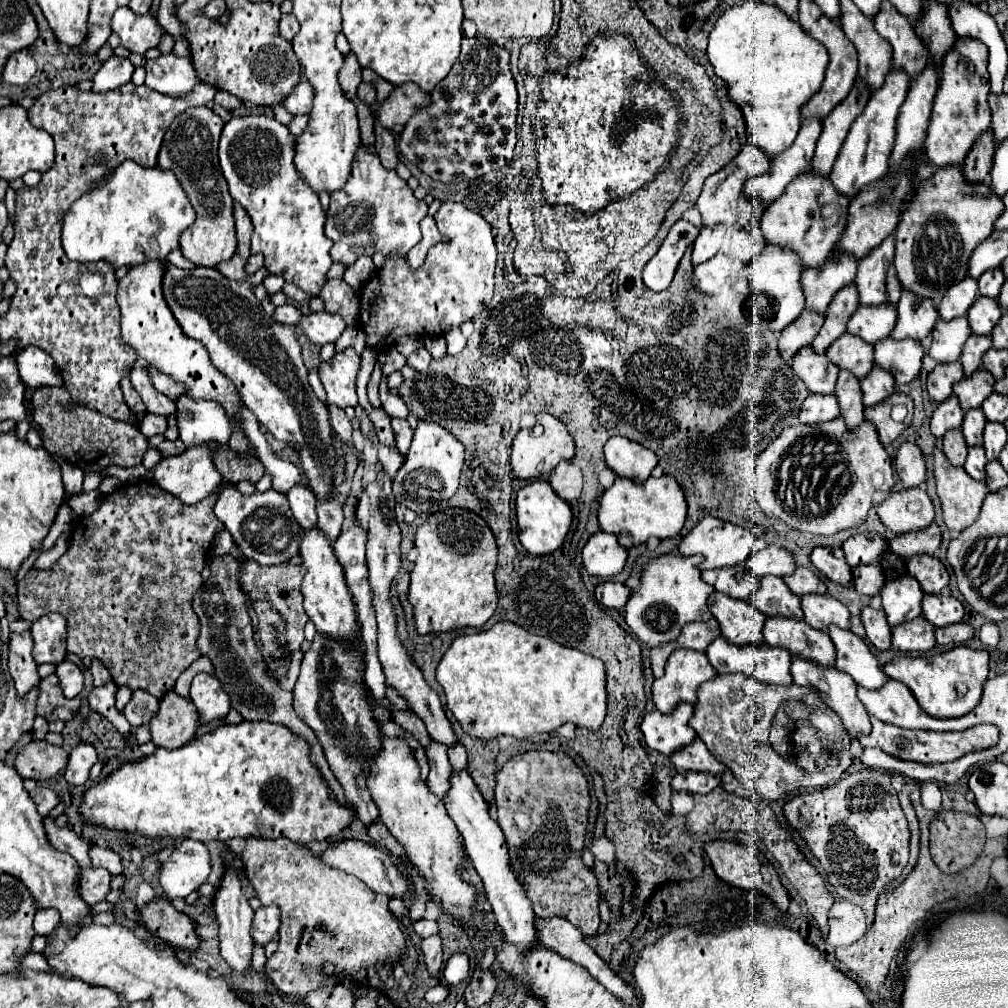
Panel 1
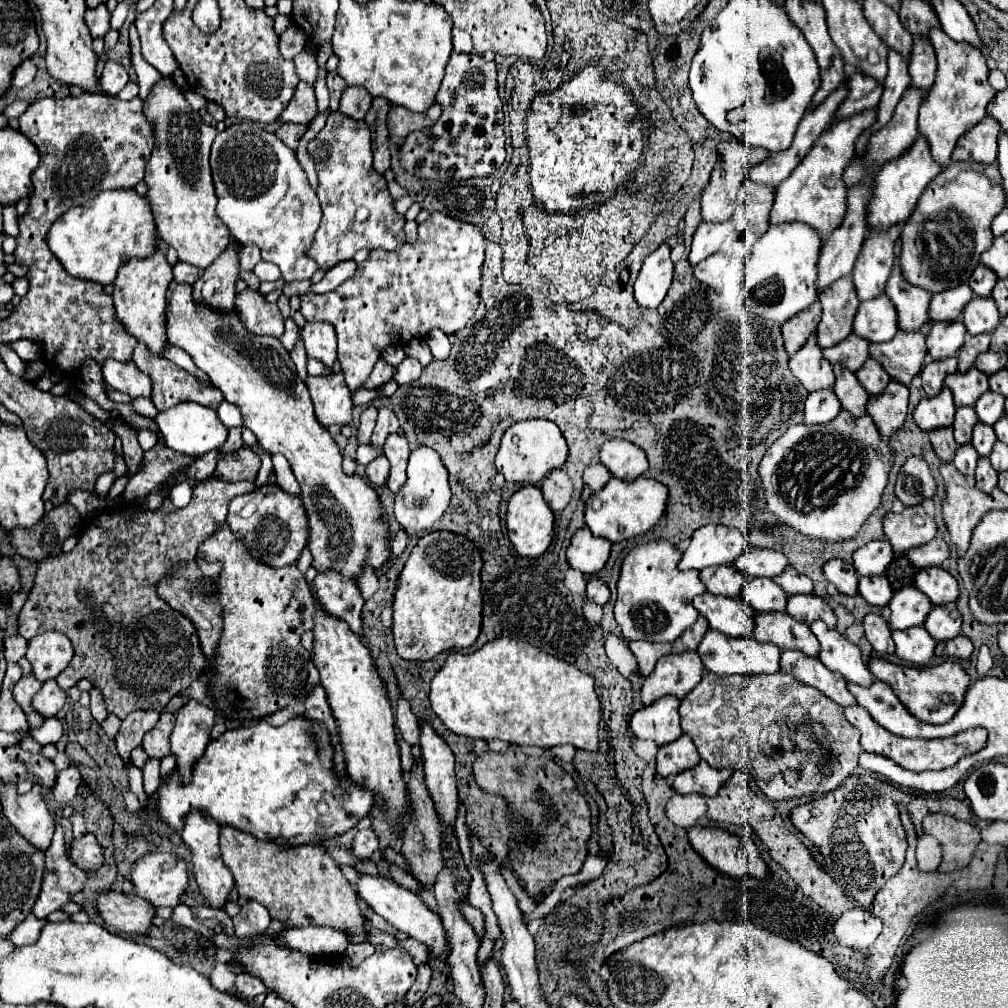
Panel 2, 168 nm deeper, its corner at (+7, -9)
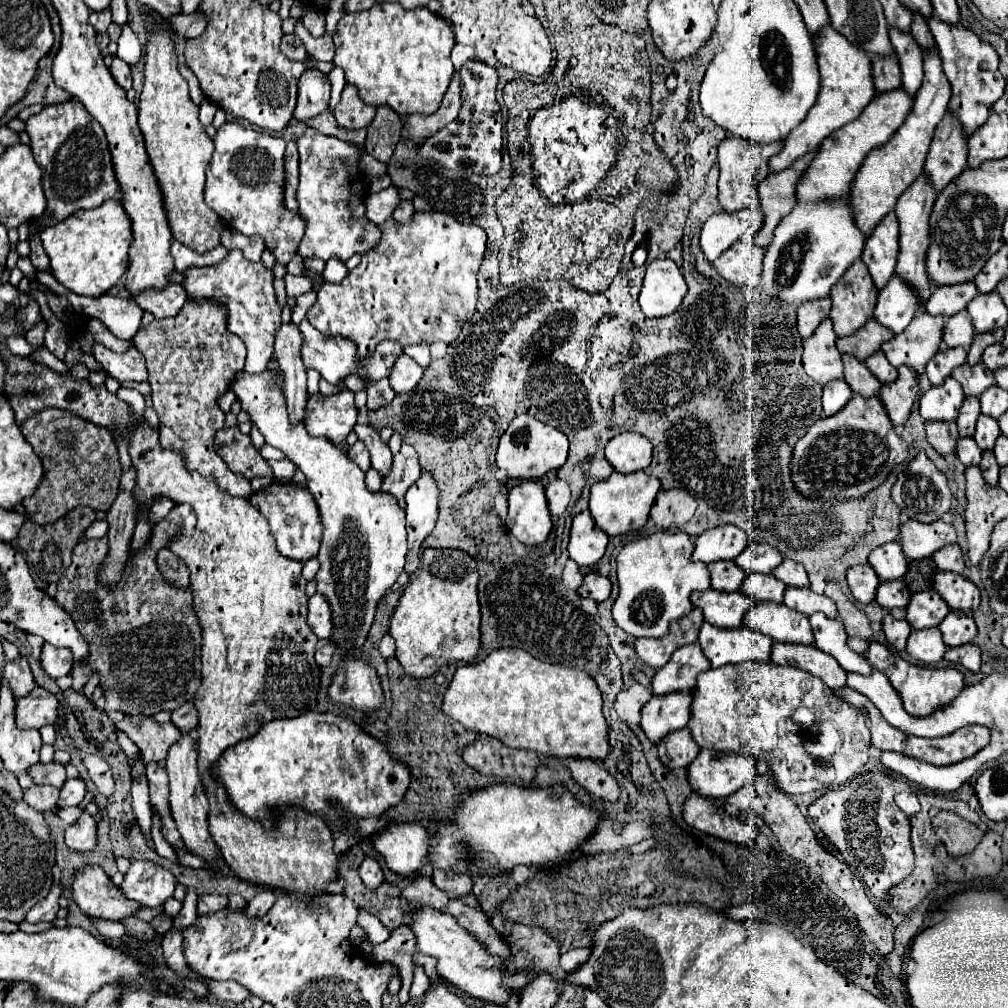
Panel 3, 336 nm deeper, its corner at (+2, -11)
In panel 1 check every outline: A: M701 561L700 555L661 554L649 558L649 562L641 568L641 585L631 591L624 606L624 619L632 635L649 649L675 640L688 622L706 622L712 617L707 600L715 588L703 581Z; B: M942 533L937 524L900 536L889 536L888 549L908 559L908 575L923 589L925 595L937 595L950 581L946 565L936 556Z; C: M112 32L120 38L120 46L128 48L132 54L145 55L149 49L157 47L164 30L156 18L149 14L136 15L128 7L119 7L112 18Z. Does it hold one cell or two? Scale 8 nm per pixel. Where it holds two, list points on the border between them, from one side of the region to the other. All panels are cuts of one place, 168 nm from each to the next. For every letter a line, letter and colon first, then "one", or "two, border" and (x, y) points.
A: one
B: two, border (935, 555), (920, 553), (912, 555), (908, 559)
C: one

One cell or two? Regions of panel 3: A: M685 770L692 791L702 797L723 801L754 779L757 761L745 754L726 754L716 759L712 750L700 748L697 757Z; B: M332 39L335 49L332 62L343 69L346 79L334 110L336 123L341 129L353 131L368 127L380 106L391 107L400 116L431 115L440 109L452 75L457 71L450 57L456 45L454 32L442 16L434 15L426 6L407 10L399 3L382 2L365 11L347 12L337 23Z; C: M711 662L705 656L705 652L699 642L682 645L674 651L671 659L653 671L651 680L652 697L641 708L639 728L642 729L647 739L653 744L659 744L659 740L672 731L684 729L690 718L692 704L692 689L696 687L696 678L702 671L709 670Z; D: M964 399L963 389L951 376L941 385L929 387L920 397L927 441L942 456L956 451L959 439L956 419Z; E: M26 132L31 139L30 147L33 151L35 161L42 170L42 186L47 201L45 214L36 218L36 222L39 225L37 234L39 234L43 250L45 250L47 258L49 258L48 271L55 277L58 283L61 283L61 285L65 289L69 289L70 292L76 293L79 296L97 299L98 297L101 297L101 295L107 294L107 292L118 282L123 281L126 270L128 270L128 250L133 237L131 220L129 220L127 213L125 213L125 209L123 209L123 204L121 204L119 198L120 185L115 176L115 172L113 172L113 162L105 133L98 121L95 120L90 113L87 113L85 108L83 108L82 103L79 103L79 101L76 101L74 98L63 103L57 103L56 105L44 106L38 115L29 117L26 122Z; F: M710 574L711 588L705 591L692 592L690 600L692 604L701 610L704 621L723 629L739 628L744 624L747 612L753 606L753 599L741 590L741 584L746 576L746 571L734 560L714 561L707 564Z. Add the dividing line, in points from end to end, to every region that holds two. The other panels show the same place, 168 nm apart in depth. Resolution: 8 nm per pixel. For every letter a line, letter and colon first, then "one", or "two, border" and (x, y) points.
A: one
B: two, border (346, 83), (348, 82), (353, 85), (357, 90), (358, 96), (375, 108)
C: two, border (691, 691), (678, 690), (652, 695)
D: two, border (924, 420), (940, 420), (955, 420)
E: two, border (118, 197), (108, 198), (91, 208), (78, 208), (65, 219), (43, 226), (38, 230)
F: two, border (711, 588), (727, 591), (740, 590)

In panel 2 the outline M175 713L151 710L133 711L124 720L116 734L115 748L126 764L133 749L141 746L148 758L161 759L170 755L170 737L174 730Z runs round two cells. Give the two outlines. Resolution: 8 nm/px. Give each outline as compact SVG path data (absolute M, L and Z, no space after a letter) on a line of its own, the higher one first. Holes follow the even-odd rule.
M139 710L133 711L121 720L121 727L115 738L115 748L123 762L129 762L131 752L142 745L144 735L154 729L159 717L159 711Z
M166 710L160 712L158 723L156 723L154 729L151 729L144 735L141 745L144 751L146 751L148 758L153 757L162 760L163 757L170 755L170 737L174 730L174 725L175 713L170 713Z

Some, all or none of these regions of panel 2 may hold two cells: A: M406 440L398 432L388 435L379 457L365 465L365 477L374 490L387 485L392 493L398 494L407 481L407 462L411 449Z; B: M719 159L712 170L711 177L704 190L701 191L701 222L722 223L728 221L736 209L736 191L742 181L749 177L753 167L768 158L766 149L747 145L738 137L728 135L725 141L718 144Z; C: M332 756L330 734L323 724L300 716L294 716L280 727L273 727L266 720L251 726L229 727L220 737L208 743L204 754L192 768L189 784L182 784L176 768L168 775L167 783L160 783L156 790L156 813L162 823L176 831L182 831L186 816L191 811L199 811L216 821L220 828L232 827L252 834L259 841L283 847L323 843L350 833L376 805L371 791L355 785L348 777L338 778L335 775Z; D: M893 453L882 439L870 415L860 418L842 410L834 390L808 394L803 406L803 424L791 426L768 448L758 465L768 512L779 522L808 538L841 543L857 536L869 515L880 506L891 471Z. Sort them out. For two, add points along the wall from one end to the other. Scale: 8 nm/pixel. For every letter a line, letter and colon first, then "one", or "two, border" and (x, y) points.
A: two, border (381, 452), (389, 463), (389, 471), (386, 478), (387, 484)
B: one
C: one
D: two, border (842, 410), (828, 422), (803, 424)

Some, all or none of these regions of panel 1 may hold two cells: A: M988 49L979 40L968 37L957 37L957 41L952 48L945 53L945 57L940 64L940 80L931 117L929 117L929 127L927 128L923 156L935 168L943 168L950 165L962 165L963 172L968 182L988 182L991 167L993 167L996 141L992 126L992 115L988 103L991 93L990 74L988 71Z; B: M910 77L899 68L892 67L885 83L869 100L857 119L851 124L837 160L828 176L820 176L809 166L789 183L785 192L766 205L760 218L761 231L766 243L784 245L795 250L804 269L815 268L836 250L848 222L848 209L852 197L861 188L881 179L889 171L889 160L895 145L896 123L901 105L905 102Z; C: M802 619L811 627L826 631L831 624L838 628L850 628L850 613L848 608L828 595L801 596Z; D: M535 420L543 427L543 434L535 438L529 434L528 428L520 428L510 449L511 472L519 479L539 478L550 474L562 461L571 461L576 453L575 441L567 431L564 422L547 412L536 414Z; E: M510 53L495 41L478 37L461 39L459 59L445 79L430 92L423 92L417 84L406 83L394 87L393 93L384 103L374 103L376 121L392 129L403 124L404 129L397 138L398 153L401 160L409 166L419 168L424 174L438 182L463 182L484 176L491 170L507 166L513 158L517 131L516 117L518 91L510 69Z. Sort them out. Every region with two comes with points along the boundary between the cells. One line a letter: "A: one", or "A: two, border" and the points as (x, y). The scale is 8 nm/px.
A: two, border (990, 127), (985, 129), (974, 140), (962, 165)
B: two, border (828, 176), (840, 193), (851, 197)
C: one
D: one
E: two, border (430, 93), (431, 102), (403, 124)

